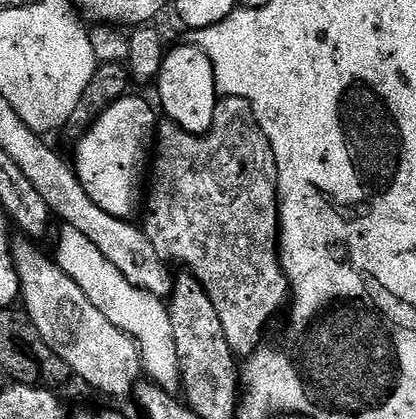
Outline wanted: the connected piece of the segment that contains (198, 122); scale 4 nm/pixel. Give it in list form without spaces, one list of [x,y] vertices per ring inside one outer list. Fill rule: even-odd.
[[[195,45],[176,47],[164,56],[164,65],[154,87],[160,90],[159,106],[169,120],[177,123],[191,135],[205,135],[214,125],[216,104],[218,102],[218,86],[215,65],[202,48]]]

